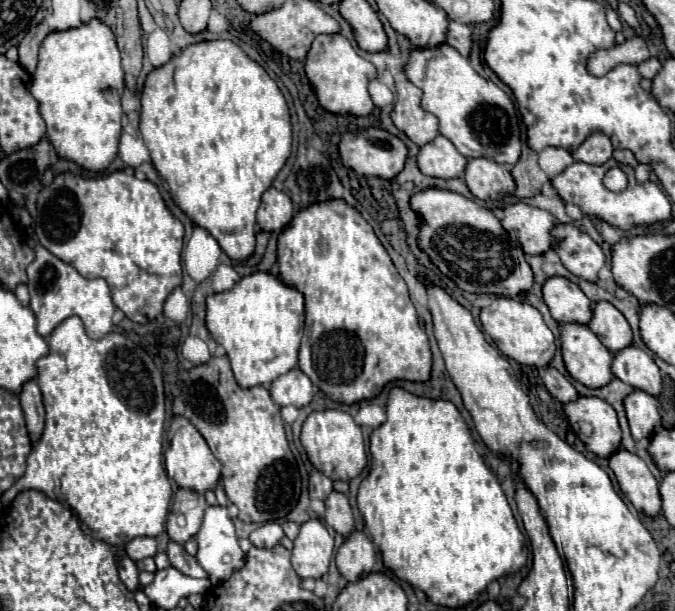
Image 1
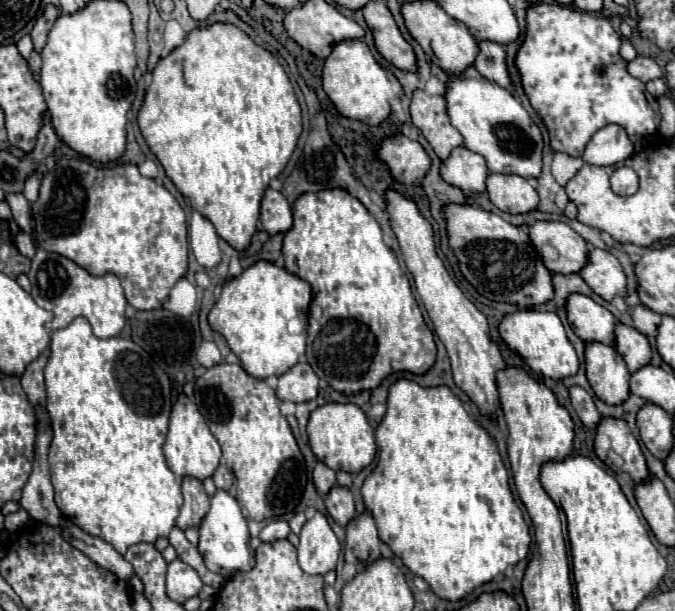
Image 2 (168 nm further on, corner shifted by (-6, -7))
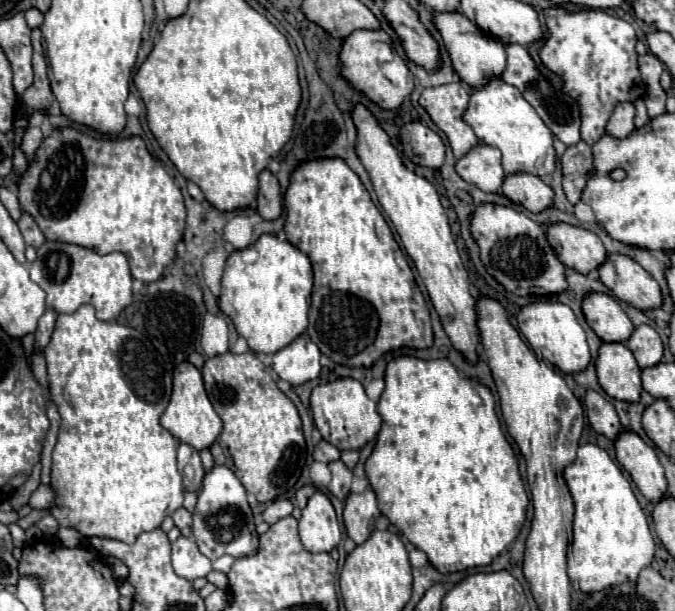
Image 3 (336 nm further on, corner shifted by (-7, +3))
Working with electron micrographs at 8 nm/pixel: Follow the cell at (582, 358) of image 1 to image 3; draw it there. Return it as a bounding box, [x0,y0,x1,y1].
[595,343,641,403]

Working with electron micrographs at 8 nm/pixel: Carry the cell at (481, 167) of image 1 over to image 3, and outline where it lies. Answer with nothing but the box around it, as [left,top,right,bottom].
[501,173,553,213]

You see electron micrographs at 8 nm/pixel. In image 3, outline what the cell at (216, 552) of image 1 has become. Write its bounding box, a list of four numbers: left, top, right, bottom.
[193,465,255,561]

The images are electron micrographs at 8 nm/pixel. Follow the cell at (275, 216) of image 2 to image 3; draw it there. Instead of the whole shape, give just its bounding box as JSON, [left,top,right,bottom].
[257,169,283,219]

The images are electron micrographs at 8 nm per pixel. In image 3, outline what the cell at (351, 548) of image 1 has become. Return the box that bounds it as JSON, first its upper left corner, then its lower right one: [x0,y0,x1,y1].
[343,489,381,543]

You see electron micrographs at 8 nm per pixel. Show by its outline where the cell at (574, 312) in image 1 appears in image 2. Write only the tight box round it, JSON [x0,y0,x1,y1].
[566,293,618,345]

